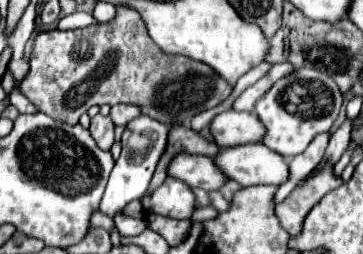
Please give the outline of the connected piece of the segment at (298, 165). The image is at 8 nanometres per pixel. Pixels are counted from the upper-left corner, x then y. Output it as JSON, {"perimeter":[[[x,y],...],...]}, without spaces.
{"perimeter":[[[320,133],[320,135],[314,137],[312,145],[304,153],[292,157],[292,161],[290,161],[290,177],[288,177],[288,181],[284,185],[280,185],[280,189],[278,189],[278,193],[274,197],[276,203],[280,203],[284,197],[288,197],[290,191],[296,187],[296,183],[300,179],[304,179],[322,161],[324,151],[328,147],[328,139],[330,139],[330,133]]]}

